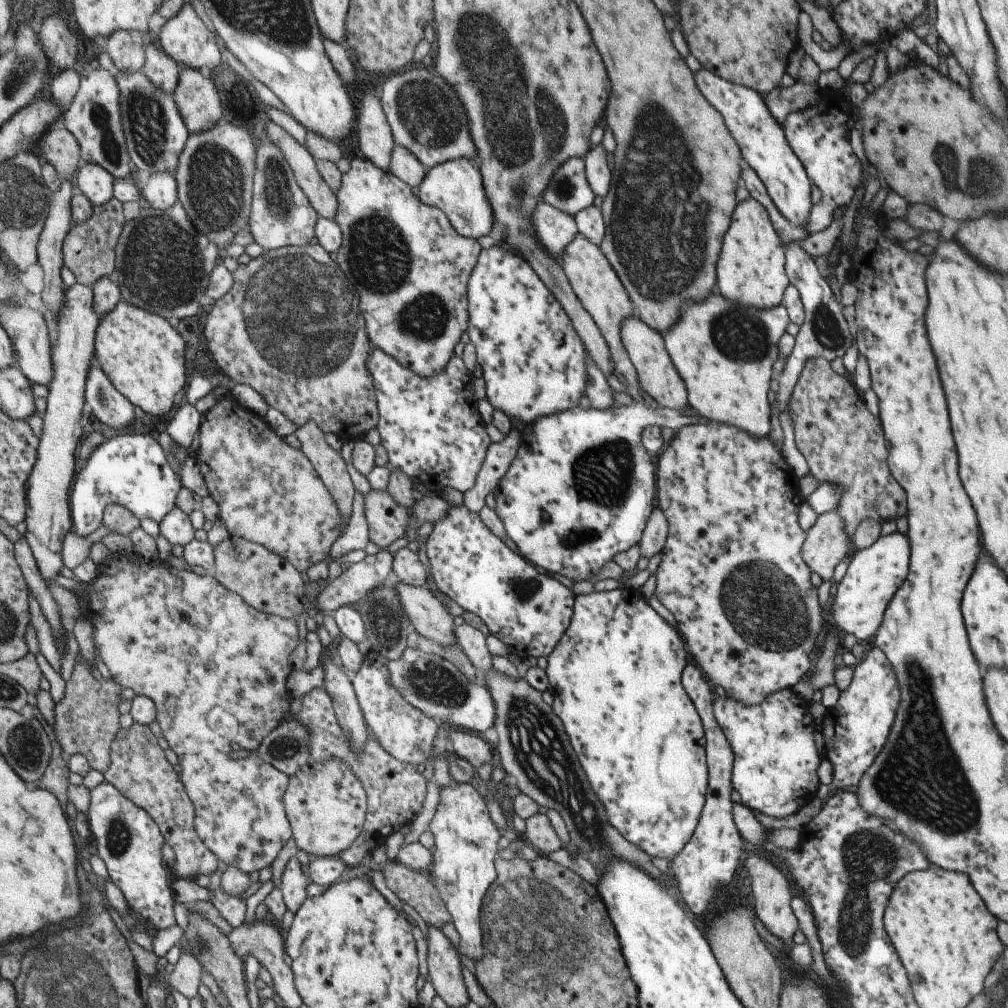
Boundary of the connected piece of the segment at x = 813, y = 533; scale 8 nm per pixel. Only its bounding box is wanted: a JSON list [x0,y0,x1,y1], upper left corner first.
[801,511,853,582]

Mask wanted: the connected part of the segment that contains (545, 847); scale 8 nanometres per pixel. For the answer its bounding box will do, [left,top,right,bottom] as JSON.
[524,813,563,855]

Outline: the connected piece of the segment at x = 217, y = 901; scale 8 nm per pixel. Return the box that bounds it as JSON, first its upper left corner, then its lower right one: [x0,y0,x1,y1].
[207,864,245,928]

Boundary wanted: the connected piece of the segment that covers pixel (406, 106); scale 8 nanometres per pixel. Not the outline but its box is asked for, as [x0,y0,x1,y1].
[378,67,475,170]

